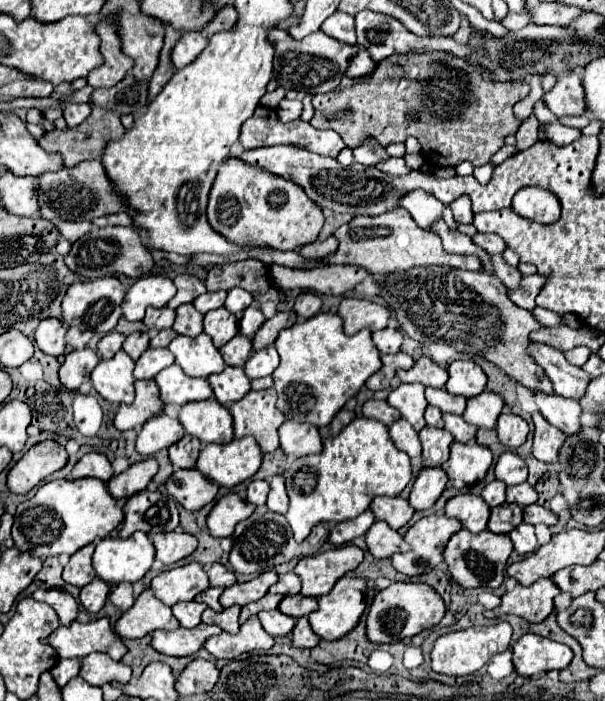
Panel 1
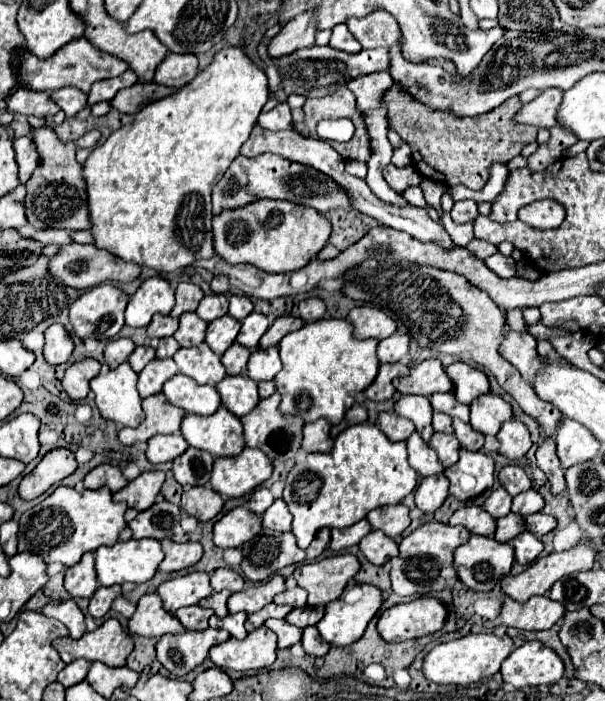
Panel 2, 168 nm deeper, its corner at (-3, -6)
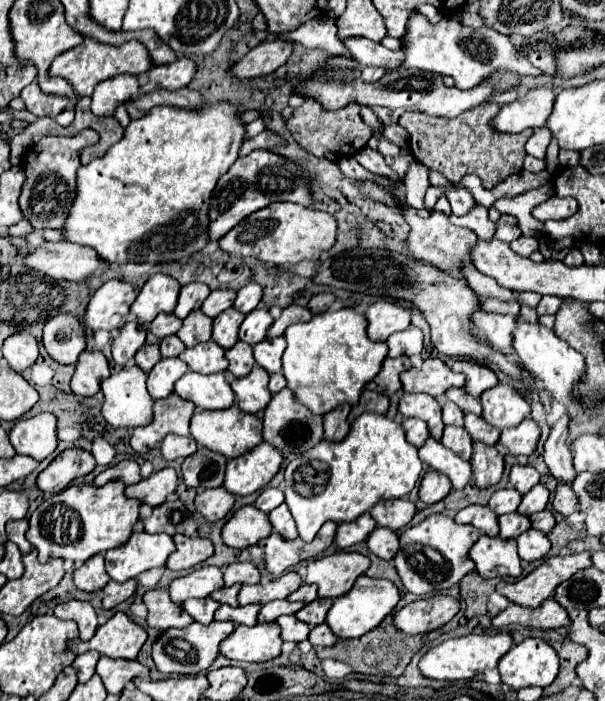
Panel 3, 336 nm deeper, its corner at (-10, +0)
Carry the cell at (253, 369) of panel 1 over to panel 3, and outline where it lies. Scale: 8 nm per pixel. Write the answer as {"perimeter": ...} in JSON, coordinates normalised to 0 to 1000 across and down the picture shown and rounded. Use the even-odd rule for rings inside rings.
{"perimeter":[[[450,482],[450,485],[433,485],[420,494],[420,511],[423,519],[430,525],[436,525],[440,531],[453,534],[466,528],[466,505],[473,496],[473,485],[463,482]]]}

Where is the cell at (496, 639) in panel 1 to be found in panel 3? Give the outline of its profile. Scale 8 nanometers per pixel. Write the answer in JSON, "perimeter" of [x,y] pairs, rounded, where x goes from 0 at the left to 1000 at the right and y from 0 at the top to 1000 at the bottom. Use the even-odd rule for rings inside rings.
{"perimeter":[[[836,902],[820,904],[774,904],[760,910],[744,910],[717,924],[711,924],[694,942],[694,959],[717,970],[770,970],[797,961],[807,953],[820,953],[826,939],[850,922],[846,907]]]}

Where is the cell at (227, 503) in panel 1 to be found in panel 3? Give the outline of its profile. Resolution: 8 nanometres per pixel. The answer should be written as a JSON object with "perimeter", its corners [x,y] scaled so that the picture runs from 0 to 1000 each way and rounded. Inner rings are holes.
{"perimeter":[[[417,719],[393,725],[367,753],[367,770],[383,782],[410,782],[446,762],[450,748],[443,733]]]}

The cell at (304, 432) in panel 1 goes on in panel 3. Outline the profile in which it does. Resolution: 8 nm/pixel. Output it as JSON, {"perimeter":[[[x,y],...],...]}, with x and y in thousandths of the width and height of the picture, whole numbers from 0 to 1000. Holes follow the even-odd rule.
{"perimeter":[[[569,576],[536,591],[536,628],[562,629],[574,622],[580,609],[574,599],[579,586],[580,579]]]}

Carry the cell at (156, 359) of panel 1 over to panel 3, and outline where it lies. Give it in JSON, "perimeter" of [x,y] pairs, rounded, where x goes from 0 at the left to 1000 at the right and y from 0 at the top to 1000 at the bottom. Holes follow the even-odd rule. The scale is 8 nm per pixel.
{"perimeter":[[[268,511],[245,531],[245,559],[255,571],[274,568],[288,556],[288,545],[311,531],[311,522],[298,511]]]}

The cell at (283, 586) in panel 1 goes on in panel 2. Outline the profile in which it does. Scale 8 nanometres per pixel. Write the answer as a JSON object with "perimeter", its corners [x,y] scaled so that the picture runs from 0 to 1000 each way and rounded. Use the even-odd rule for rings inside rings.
{"perimeter":[[[488,836],[488,839],[478,839],[478,842],[464,845],[464,847],[458,847],[451,859],[455,859],[455,862],[478,862],[478,864],[484,864],[484,867],[494,867],[494,864],[504,864],[507,847],[504,847],[501,839]]]}

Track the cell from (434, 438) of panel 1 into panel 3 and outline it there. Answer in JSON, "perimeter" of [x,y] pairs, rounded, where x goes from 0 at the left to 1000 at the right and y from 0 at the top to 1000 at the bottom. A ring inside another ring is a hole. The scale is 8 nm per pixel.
{"perimeter":[[[737,608],[734,622],[727,628],[737,639],[744,639],[750,648],[757,648],[764,656],[777,656],[780,650],[780,625],[767,611],[757,608]]]}

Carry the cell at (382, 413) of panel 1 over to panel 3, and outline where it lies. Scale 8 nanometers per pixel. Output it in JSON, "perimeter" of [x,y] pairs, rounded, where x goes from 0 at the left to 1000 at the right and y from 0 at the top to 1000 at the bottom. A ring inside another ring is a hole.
{"perimeter":[[[668,596],[664,611],[671,616],[671,628],[681,631],[684,636],[694,636],[711,622],[707,608],[694,596]]]}

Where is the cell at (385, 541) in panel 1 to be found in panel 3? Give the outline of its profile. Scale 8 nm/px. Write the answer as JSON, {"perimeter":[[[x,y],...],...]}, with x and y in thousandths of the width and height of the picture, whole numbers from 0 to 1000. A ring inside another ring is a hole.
{"perimeter":[[[621,750],[618,759],[608,765],[605,770],[608,782],[615,790],[621,790],[625,796],[635,796],[635,799],[648,799],[658,787],[658,762],[645,753],[631,753],[631,750]]]}

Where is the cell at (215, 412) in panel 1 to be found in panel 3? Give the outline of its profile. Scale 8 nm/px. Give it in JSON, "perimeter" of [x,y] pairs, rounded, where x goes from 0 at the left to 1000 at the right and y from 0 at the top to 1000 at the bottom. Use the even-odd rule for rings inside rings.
{"perimeter":[[[383,576],[374,585],[324,585],[314,599],[314,619],[331,636],[364,645],[374,653],[400,650],[403,645],[417,642],[420,636],[426,636],[433,631],[430,596],[420,591],[397,588],[397,582],[390,582],[390,576]]]}

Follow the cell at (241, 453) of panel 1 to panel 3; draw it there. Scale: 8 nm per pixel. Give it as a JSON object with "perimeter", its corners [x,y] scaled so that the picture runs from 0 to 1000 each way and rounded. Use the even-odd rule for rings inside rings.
{"perimeter":[[[443,631],[426,633],[420,642],[377,656],[370,696],[390,708],[410,708],[436,696],[463,670],[466,648]]]}

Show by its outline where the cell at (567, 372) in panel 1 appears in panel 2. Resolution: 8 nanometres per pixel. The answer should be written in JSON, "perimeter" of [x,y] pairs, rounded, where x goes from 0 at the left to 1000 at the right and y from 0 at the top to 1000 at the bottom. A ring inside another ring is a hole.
{"perimeter":[[[835,465],[835,482],[828,485],[828,508],[848,519],[868,542],[878,542],[891,525],[888,511],[888,485],[874,474],[851,474]]]}

